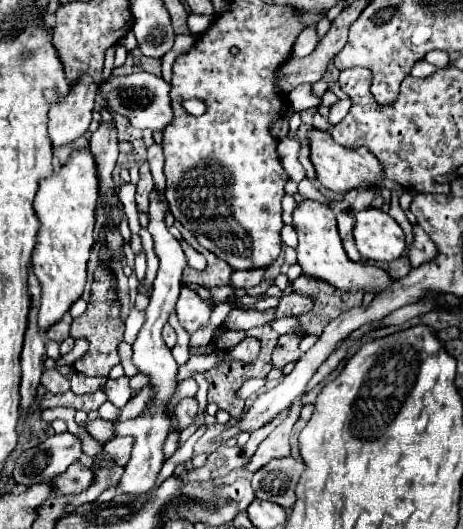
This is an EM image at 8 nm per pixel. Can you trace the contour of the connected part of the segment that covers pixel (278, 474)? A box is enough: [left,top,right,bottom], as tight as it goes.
[253,458,303,508]

